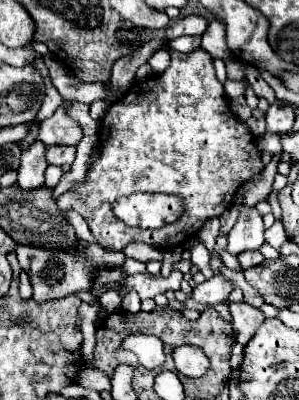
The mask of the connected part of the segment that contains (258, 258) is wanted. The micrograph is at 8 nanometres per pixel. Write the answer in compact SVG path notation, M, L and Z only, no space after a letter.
M257 250L257 252L241 252L241 254L237 254L237 260L239 260L241 268L245 270L245 268L251 268L251 266L261 264L265 258L263 258L263 256L261 256L261 252Z

